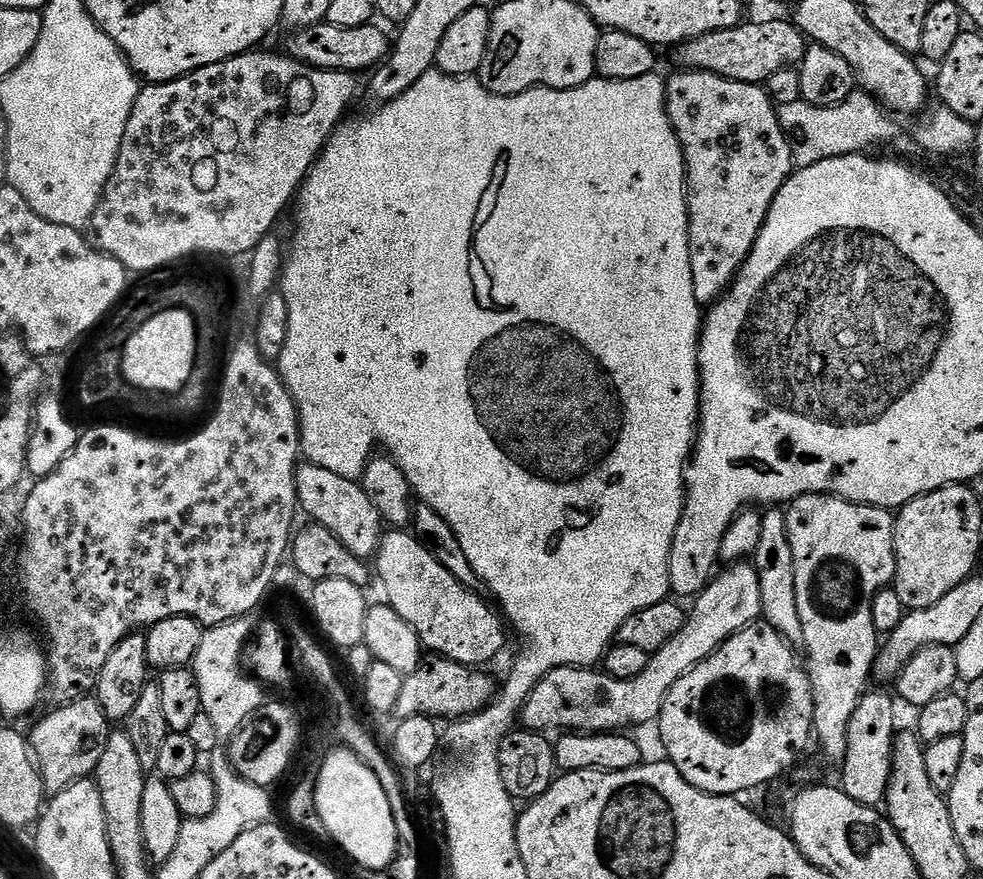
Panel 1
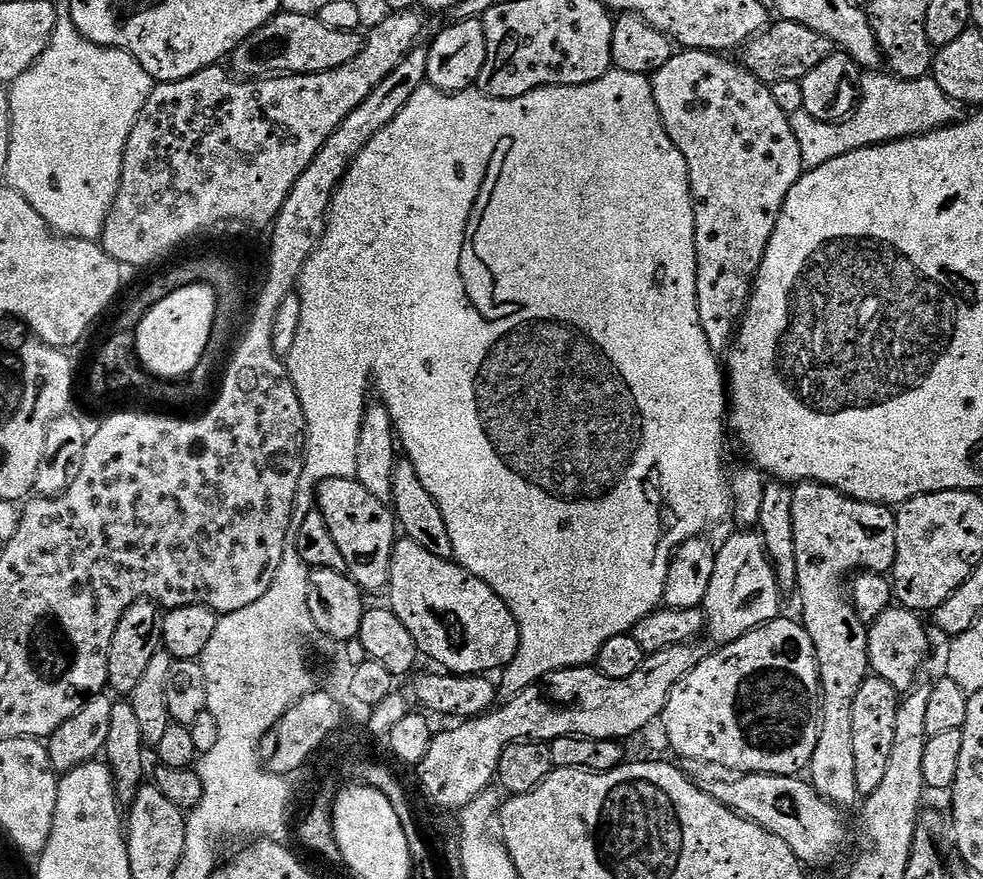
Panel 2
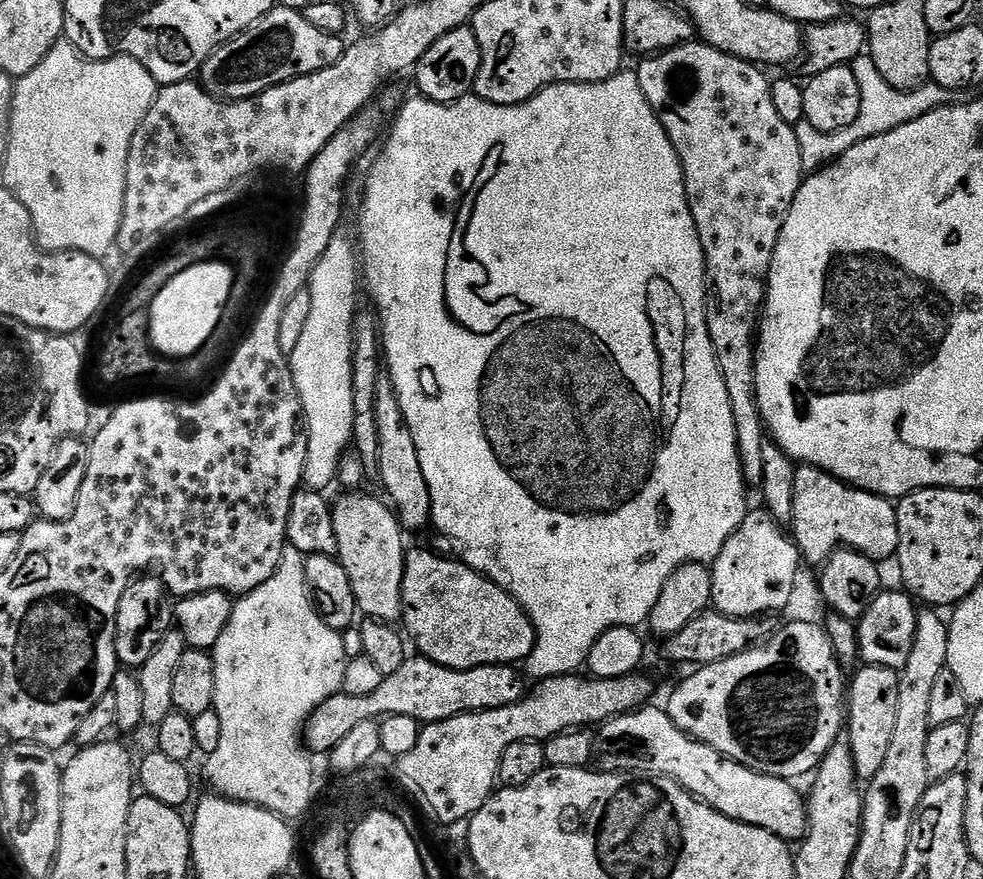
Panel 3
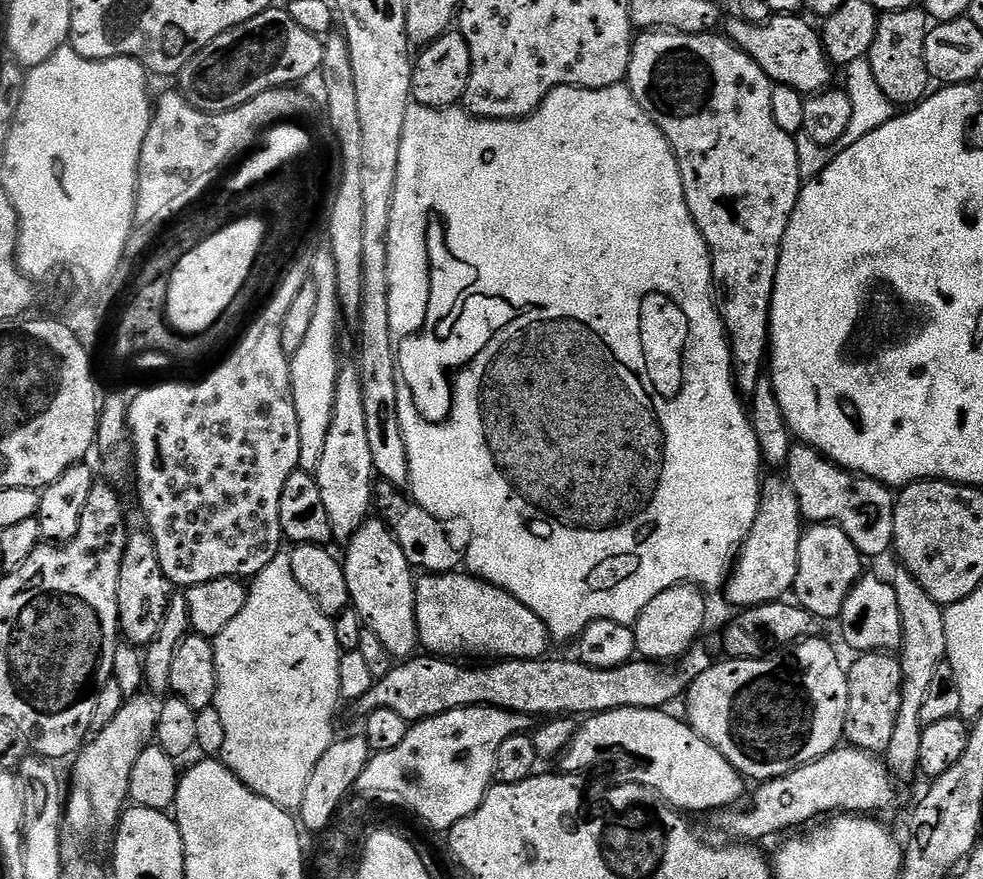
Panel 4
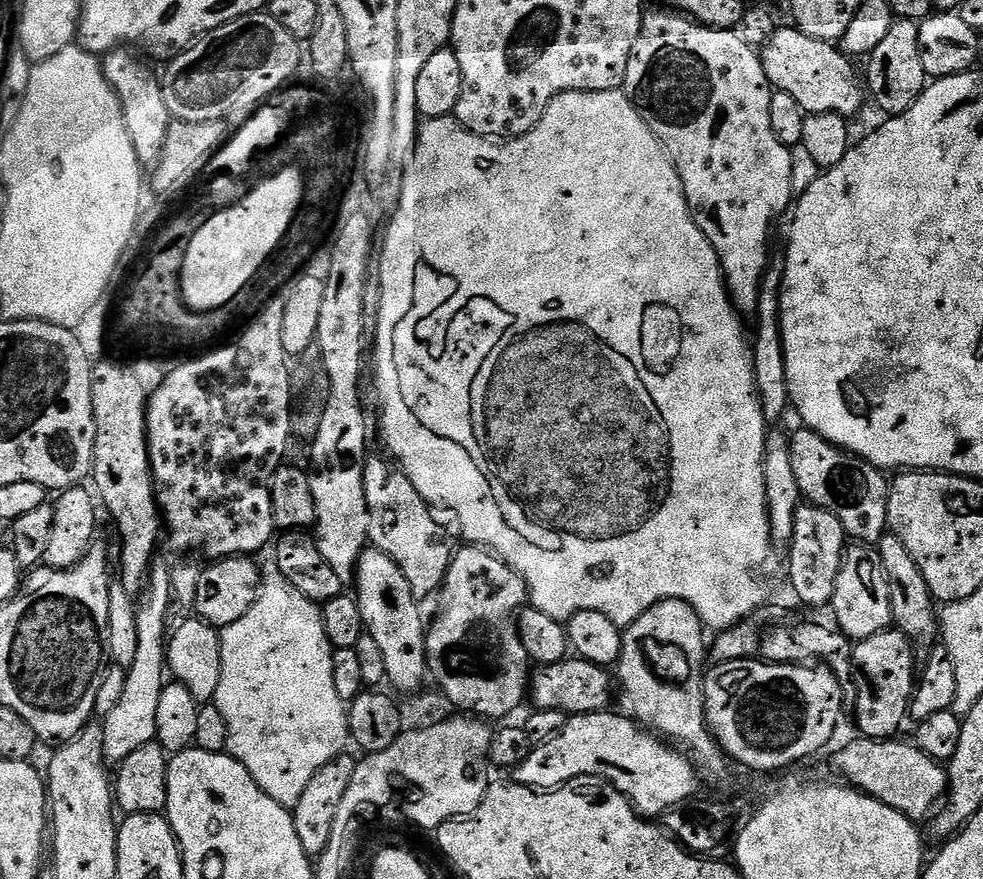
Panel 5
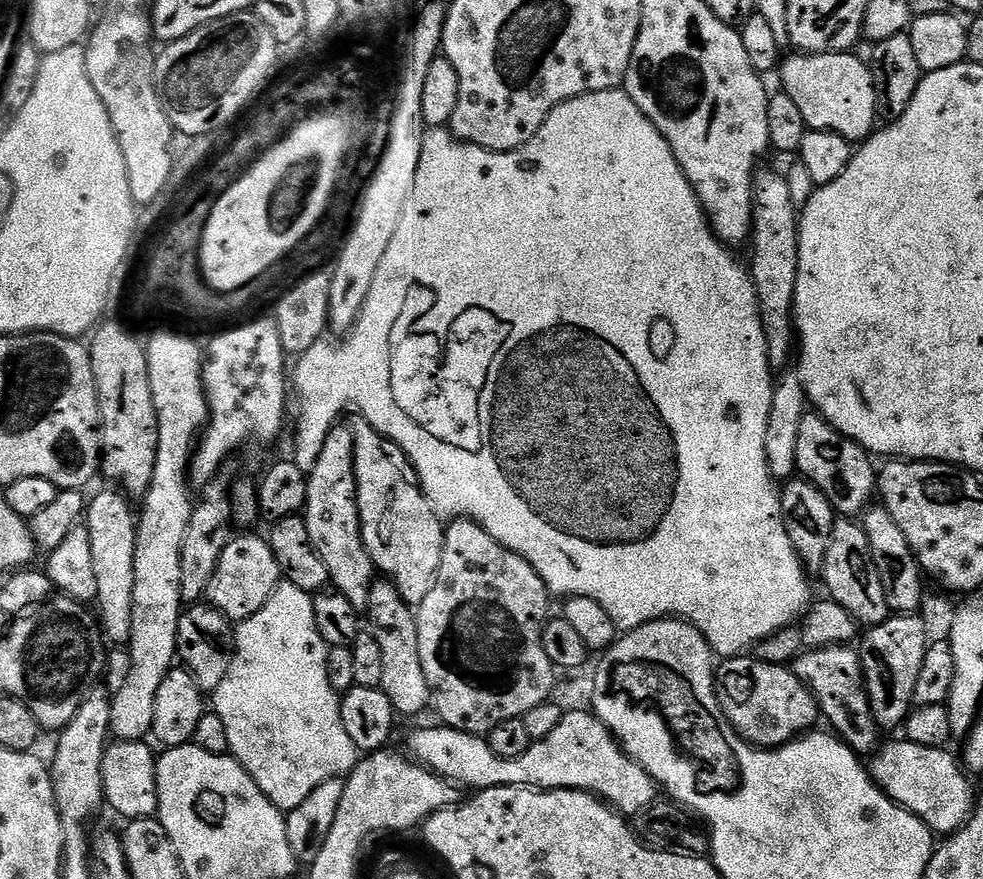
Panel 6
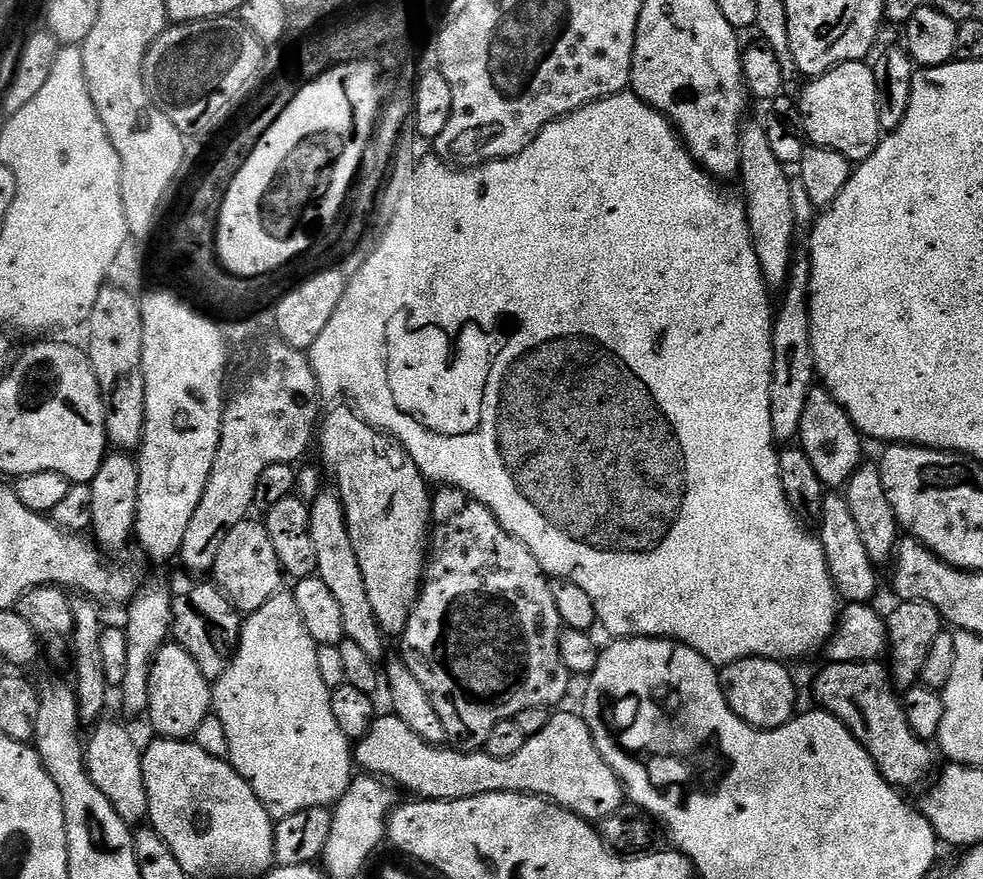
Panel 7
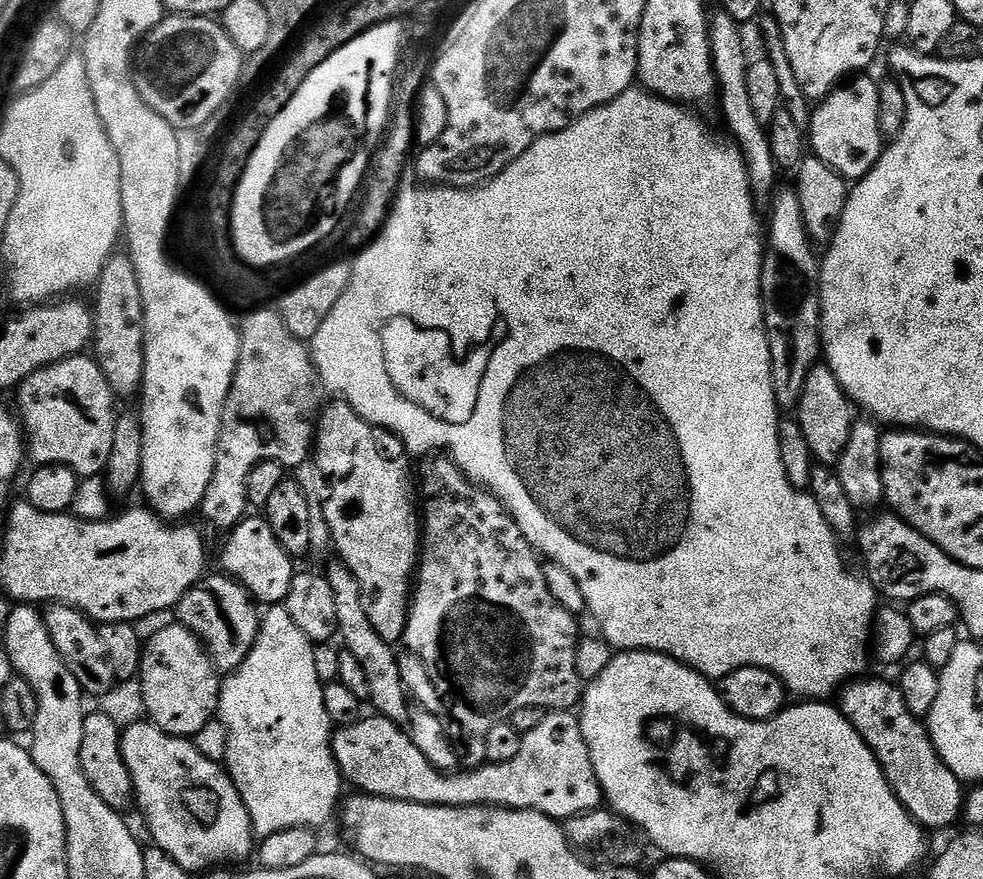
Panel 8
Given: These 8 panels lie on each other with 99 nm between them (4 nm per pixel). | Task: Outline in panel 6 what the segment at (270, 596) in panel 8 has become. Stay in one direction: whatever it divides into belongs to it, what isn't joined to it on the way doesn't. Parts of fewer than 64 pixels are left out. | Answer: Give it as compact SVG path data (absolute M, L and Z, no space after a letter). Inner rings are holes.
M236 534L228 541L226 550L222 550L222 558L218 558L218 570L214 570L214 578L210 578L206 600L227 620L239 622L258 614L281 582L278 558L274 558L274 550L267 539L263 535Z

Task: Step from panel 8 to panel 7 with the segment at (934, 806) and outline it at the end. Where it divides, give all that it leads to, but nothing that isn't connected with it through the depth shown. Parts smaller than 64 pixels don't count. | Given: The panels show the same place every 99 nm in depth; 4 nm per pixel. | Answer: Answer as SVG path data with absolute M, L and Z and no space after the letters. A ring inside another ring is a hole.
M825 663L816 676L812 692L821 709L829 712L864 748L878 766L880 776L897 790L912 788L923 776L931 777L932 752L929 741L919 740L906 722L904 705L894 689L890 672L883 663Z

